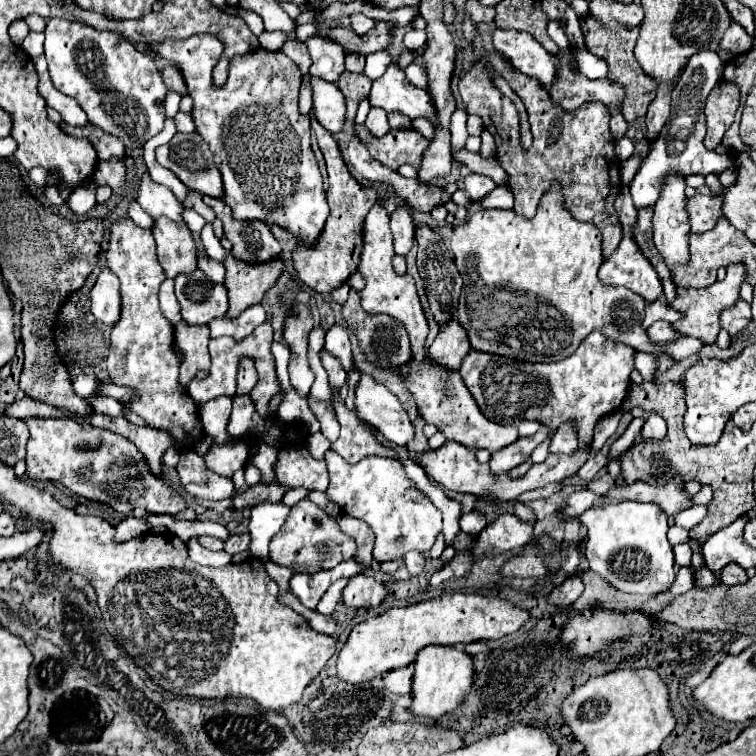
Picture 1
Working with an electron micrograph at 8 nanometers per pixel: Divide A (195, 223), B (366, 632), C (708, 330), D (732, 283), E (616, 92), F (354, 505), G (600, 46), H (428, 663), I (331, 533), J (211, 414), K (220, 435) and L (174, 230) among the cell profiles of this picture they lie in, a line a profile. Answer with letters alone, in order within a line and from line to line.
A
B
C D
E
F
G
H
I
J K
L

